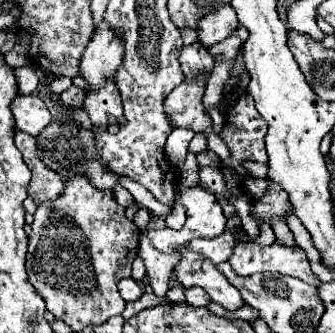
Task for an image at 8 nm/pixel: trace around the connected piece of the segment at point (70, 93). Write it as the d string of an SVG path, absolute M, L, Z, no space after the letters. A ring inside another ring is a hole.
M71 85L67 91L63 91L59 95L61 99L61 105L67 105L67 107L83 107L83 99L85 99L85 91Z

